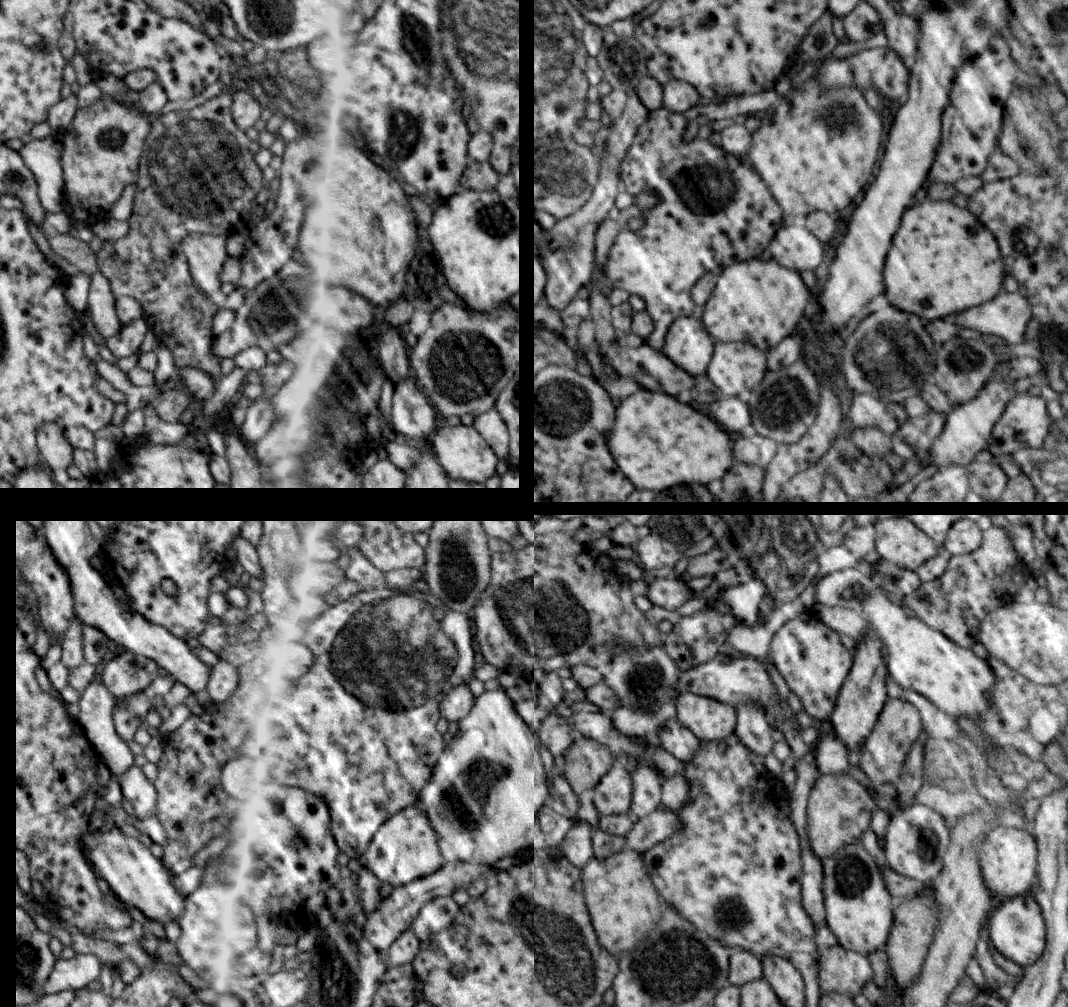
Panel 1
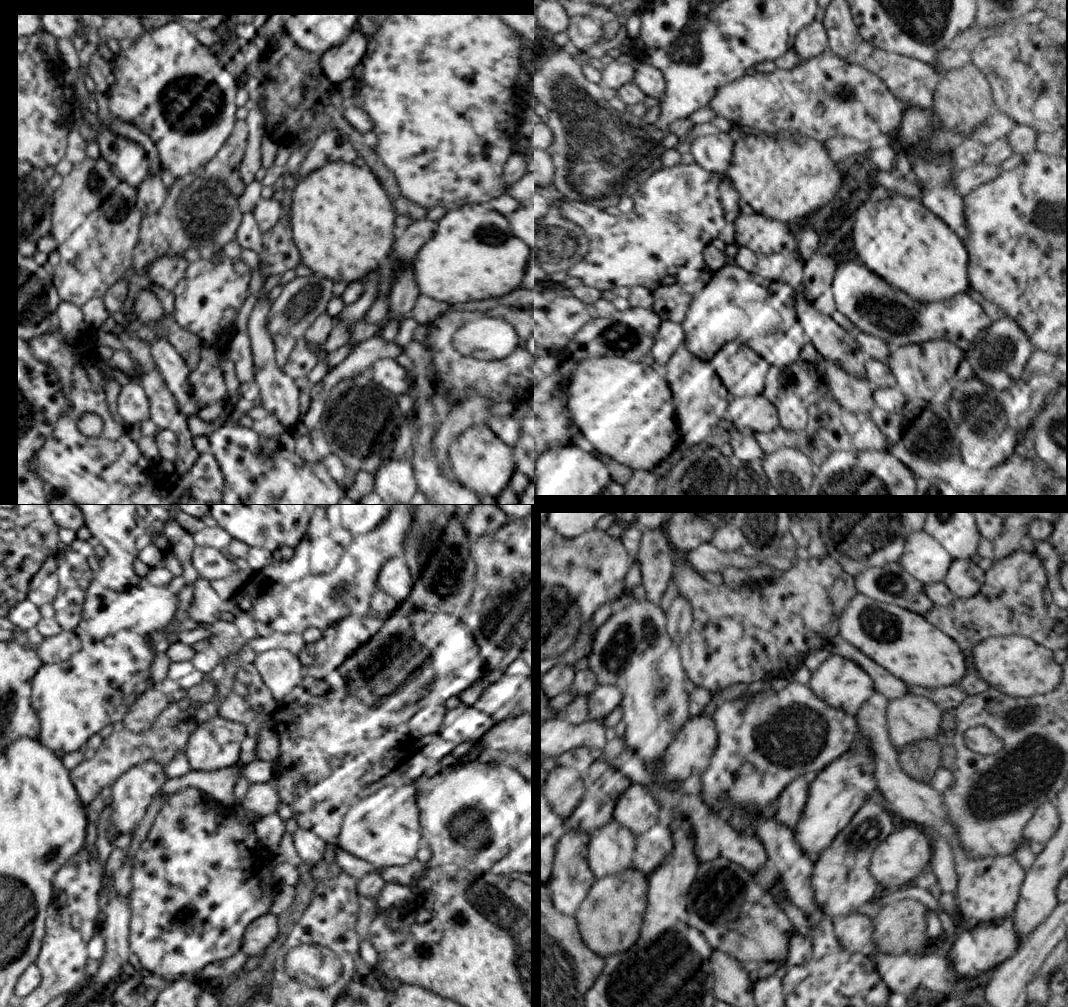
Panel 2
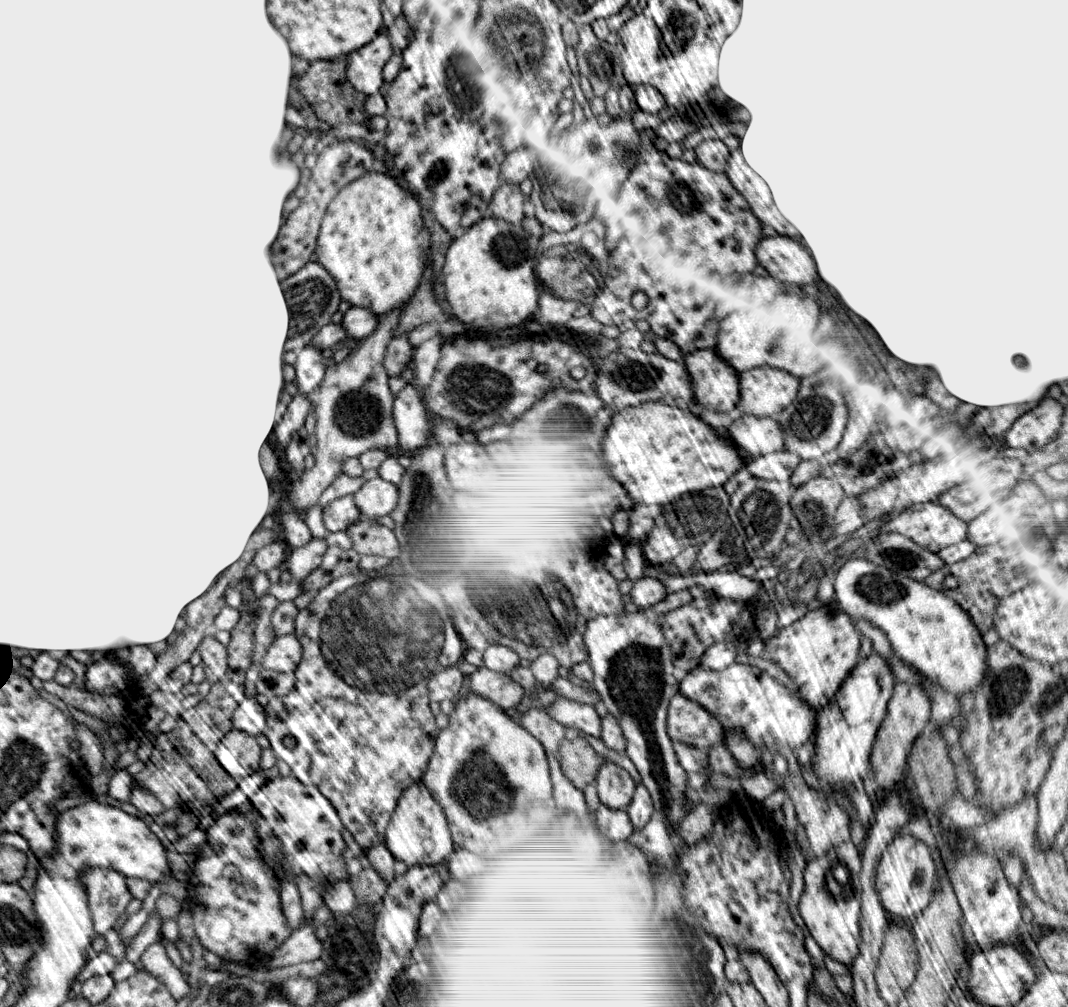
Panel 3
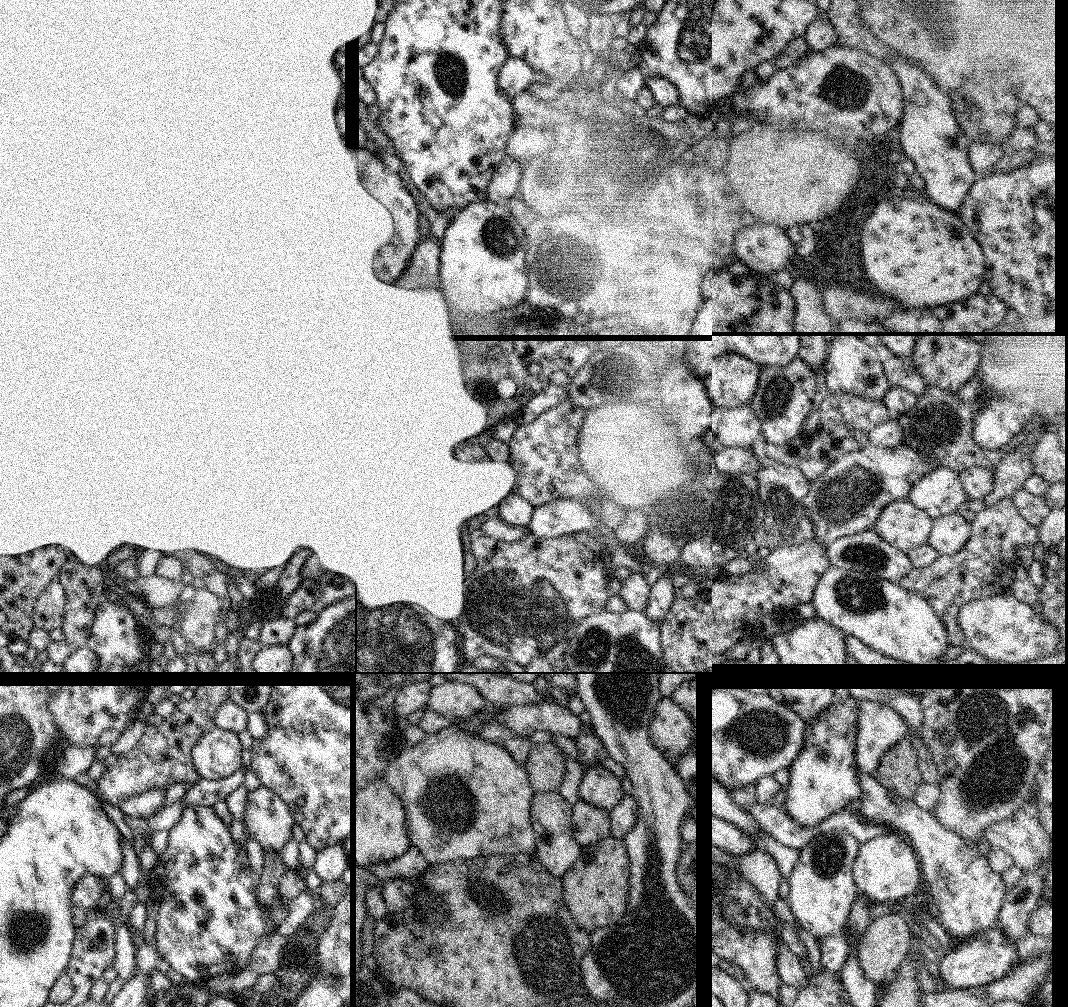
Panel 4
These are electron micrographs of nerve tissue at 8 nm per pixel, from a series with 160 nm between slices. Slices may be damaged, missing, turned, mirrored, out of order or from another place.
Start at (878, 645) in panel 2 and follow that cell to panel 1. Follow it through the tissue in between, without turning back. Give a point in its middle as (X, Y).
(918, 657)

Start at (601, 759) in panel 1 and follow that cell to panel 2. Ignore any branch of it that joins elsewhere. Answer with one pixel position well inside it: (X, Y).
(563, 788)

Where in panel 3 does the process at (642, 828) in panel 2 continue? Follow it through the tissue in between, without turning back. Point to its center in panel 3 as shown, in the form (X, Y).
(614, 786)

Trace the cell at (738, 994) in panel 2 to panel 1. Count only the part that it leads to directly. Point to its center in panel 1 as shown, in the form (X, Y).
(758, 1003)

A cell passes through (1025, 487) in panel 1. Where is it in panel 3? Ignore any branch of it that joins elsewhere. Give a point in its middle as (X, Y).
(993, 572)

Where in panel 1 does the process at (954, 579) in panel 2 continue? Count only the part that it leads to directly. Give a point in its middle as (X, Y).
(964, 537)

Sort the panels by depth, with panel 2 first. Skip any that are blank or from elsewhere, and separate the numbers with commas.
2, 4, 3, 1

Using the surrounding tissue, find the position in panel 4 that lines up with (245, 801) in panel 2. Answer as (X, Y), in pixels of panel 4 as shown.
(253, 808)

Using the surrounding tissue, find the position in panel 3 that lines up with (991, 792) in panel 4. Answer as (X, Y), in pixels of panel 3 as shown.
(1009, 789)

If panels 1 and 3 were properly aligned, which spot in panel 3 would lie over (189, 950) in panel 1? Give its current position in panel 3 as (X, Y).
(205, 926)

